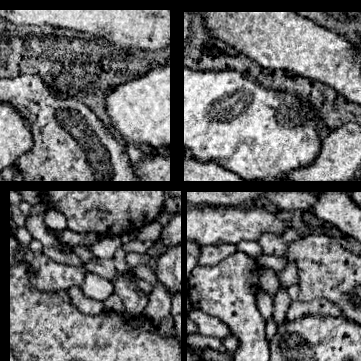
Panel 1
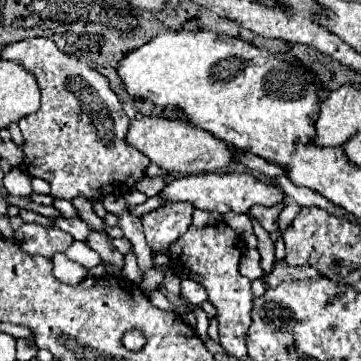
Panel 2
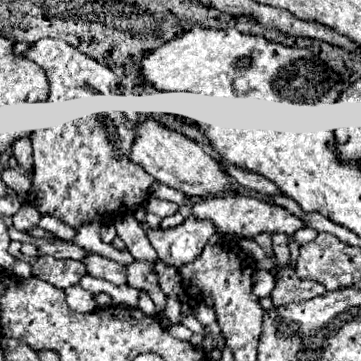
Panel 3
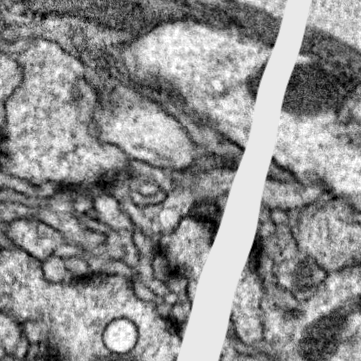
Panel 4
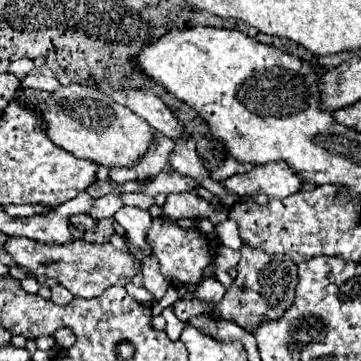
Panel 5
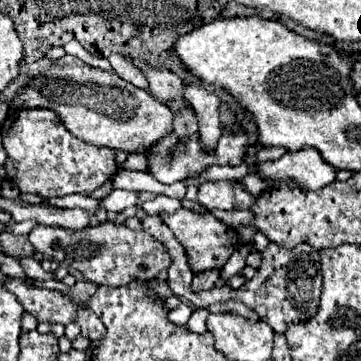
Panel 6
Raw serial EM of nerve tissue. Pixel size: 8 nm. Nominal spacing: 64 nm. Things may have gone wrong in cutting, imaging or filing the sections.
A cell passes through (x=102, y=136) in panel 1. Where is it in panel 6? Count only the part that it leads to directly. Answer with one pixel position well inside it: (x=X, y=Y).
(x=43, y=159)

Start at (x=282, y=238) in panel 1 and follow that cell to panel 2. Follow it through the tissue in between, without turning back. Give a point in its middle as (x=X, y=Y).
(x=269, y=217)

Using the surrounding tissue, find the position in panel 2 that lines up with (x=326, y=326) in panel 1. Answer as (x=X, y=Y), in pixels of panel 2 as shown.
(x=311, y=294)

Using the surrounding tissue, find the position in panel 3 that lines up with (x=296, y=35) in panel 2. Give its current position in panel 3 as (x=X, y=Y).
(x=307, y=32)

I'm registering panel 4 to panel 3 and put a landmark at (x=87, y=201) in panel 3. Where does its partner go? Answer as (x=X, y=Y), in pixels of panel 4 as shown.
(x=61, y=170)

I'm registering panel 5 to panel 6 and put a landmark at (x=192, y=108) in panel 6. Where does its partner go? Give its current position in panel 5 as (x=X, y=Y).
(x=167, y=117)

